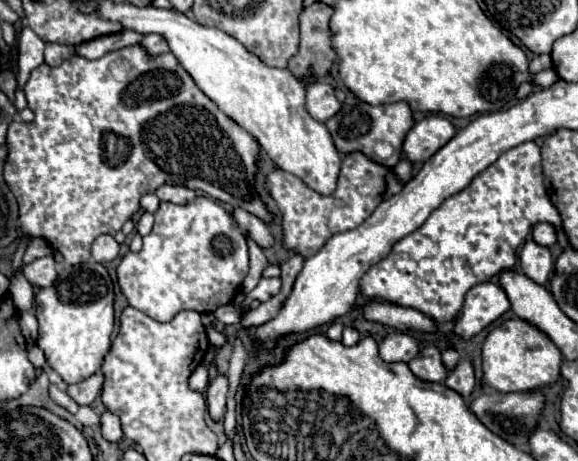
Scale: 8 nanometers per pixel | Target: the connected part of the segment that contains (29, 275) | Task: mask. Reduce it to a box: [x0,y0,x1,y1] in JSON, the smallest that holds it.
[23,257,57,287]

